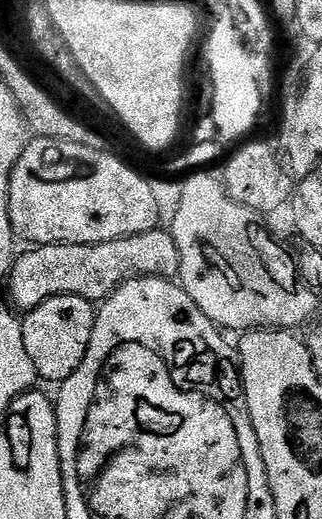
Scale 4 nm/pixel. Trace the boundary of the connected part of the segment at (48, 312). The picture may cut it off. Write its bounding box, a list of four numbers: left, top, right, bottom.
[22,295,96,385]

